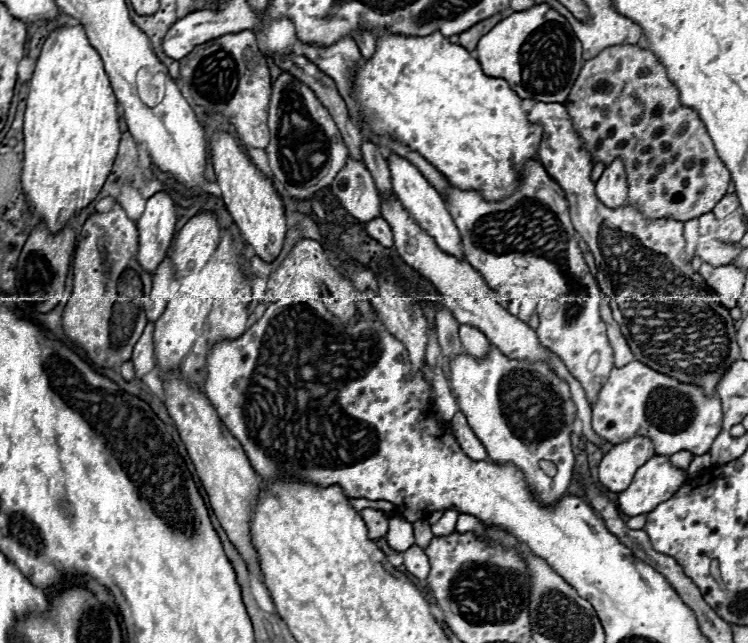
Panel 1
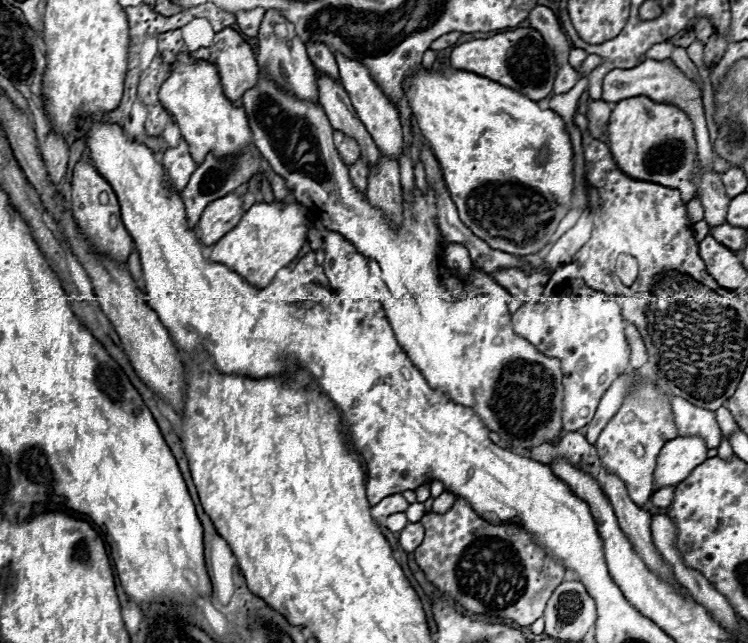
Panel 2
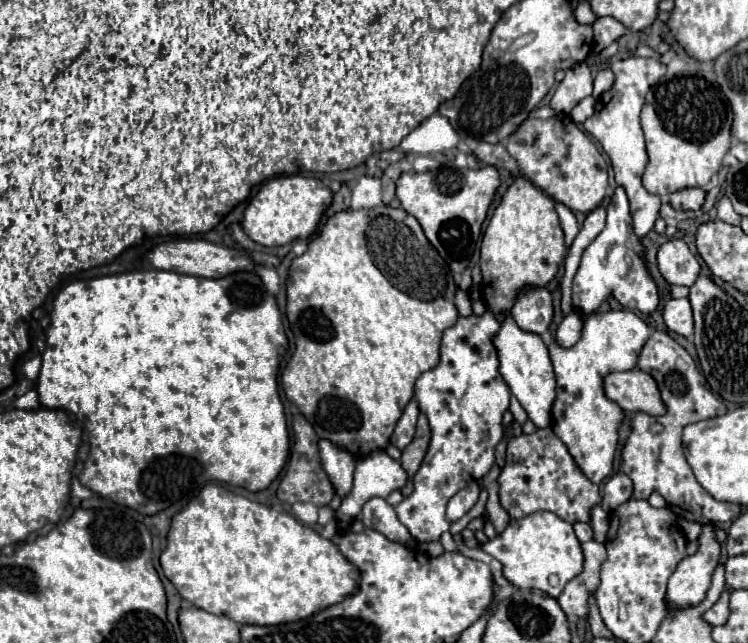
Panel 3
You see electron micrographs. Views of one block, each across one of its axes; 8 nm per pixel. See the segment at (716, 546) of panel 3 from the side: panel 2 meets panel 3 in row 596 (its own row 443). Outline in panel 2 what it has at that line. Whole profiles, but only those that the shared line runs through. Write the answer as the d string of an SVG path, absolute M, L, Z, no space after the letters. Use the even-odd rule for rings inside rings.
M690 436L690 438L674 438L668 440L656 462L656 472L654 472L654 486L656 490L666 488L666 486L678 486L688 474L704 462L708 448L702 438Z

